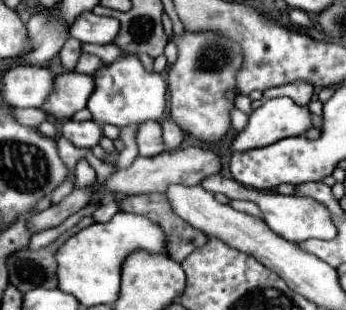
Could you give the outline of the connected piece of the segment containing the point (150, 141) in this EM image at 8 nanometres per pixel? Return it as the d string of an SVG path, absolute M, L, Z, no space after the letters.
M143 122L137 132L137 146L141 156L157 156L165 150L161 140L161 124L159 122Z

